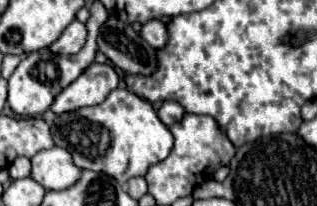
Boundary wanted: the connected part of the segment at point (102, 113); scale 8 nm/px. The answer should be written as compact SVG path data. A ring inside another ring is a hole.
M125 88L111 90L97 106L55 116L51 138L55 146L71 152L77 168L103 172L121 184L133 176L145 176L147 168L167 158L173 148L173 136L157 118L153 106Z

